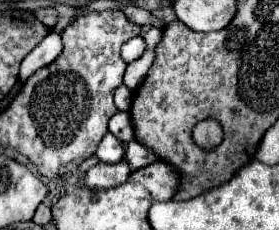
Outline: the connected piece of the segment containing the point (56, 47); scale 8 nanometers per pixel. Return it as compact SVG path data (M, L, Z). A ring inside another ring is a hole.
M51 31L33 51L27 53L27 57L23 59L21 63L21 73L19 73L19 79L21 81L27 81L37 69L49 65L51 61L57 59L57 55L61 53L63 45L61 45L61 35Z

